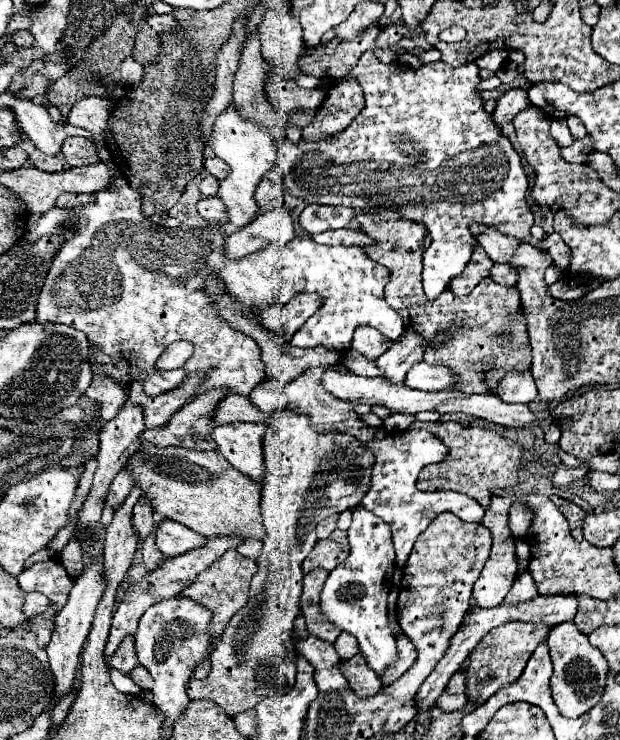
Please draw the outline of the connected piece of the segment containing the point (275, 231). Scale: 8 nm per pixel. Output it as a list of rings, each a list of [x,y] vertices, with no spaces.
[[[271,208],[259,214],[251,224],[231,234],[225,242],[225,256],[229,260],[241,260],[251,252],[265,248],[271,242],[287,244],[295,236],[291,210]]]

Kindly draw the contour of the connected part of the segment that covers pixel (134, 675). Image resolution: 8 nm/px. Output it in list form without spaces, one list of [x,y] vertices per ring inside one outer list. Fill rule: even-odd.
[[[137,666],[129,676],[131,676],[131,680],[133,680],[135,684],[139,684],[139,688],[141,688],[141,690],[151,690],[151,688],[153,688],[151,674],[149,674],[143,666]]]

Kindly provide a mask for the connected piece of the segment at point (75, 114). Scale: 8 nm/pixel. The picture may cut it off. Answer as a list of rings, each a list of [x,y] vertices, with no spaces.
[[[89,96],[89,98],[83,98],[79,100],[73,108],[71,108],[71,114],[67,118],[69,124],[73,126],[79,126],[79,128],[85,128],[93,134],[93,142],[97,146],[97,154],[103,162],[109,162],[109,152],[107,152],[107,146],[105,146],[105,128],[107,128],[107,120],[111,116],[111,98],[109,96]]]

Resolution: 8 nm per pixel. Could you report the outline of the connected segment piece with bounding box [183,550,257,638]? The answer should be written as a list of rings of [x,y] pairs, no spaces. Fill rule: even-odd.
[[[227,550],[219,560],[215,560],[205,572],[197,576],[197,580],[183,590],[183,596],[193,598],[195,602],[207,606],[213,612],[213,622],[211,622],[211,636],[217,638],[225,624],[231,620],[233,614],[239,612],[239,608],[245,606],[249,598],[249,576],[257,572],[257,564],[251,558],[241,556],[237,550]]]

